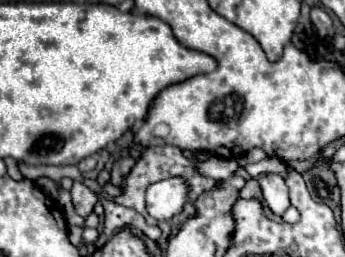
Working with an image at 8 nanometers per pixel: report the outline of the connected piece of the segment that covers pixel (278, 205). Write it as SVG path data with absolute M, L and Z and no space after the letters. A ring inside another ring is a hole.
M264 173L260 175L260 187L264 193L266 205L274 211L274 215L282 215L290 207L288 199L288 185L278 173Z

